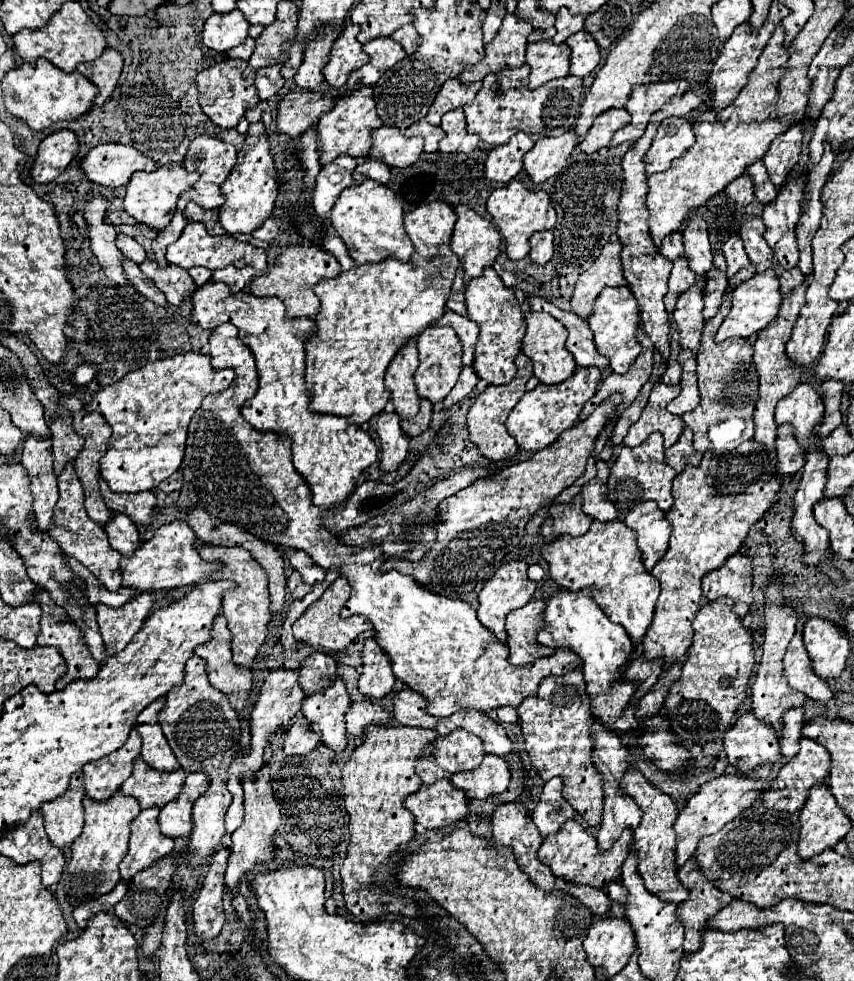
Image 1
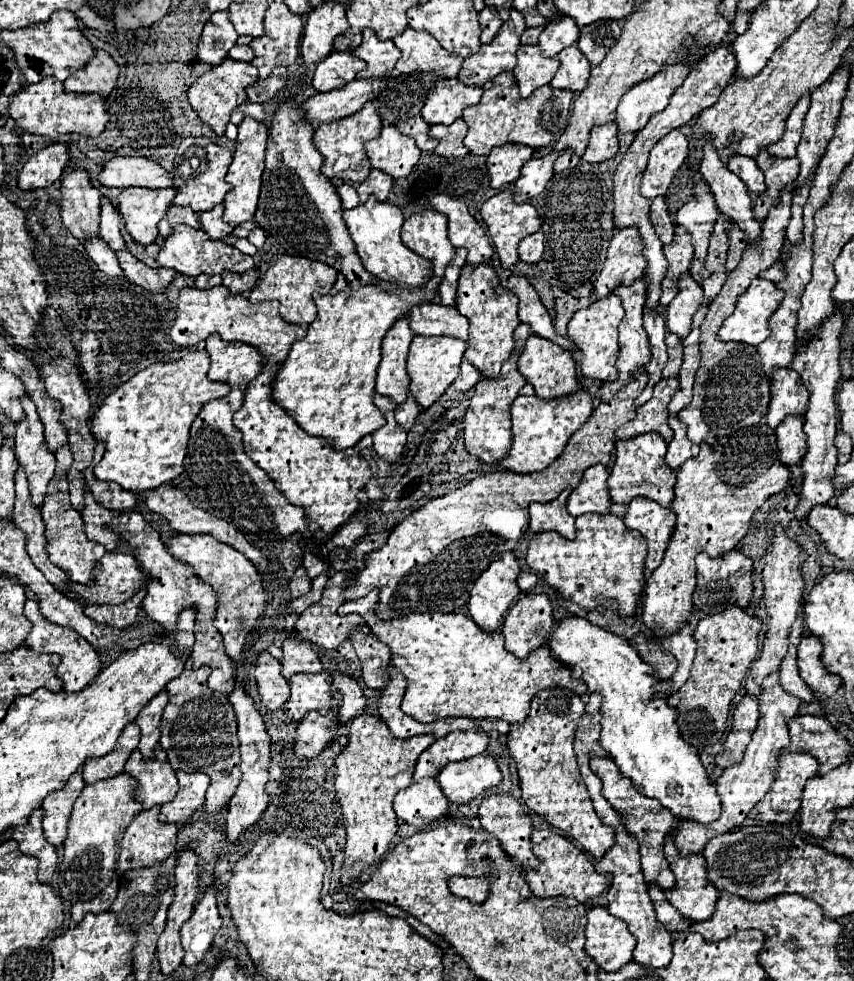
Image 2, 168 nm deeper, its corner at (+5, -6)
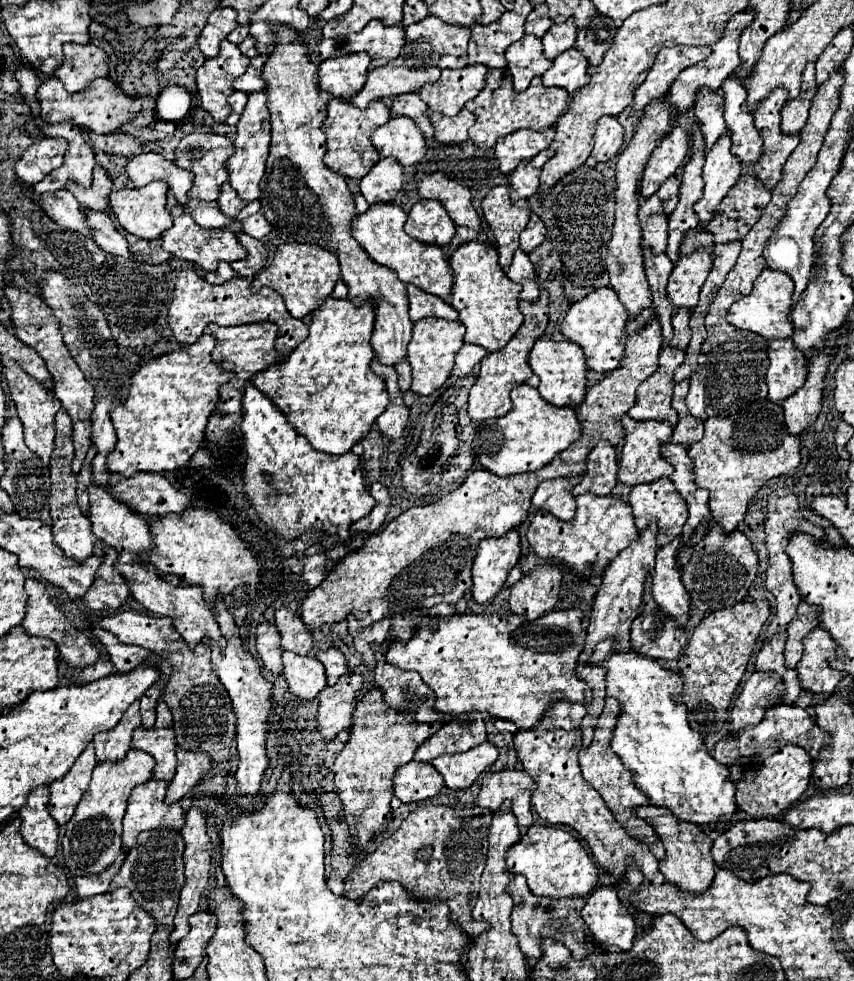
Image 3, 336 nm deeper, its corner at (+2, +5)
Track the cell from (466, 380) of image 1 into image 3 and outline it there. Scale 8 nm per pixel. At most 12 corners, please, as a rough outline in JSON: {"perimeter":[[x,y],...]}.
{"perimeter":[[464,344],[452,374],[460,378],[472,374],[488,352]]}

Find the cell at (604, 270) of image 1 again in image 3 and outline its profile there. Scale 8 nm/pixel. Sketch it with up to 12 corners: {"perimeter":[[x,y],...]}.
{"perimeter":[[650,196],[638,210],[642,248],[662,254],[668,216],[660,198]]}

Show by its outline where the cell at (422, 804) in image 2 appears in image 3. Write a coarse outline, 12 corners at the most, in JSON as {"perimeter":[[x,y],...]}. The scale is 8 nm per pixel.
{"perimeter":[[408,762],[394,776],[402,802],[440,792],[442,774],[428,762]]}

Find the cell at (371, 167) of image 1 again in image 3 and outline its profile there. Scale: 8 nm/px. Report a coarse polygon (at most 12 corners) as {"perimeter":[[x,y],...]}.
{"perimeter":[[382,158],[360,180],[368,204],[390,202],[402,168]]}

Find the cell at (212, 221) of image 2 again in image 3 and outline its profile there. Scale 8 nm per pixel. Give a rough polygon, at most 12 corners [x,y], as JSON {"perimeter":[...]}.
{"perimeter":[[222,184],[218,198],[220,212],[226,218],[236,218],[246,206],[236,196],[232,186]]}

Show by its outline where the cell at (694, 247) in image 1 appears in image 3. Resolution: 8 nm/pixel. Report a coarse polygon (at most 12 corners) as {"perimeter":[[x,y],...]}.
{"perimeter":[[728,132],[706,154],[704,194],[692,206],[702,224],[740,178]]}

